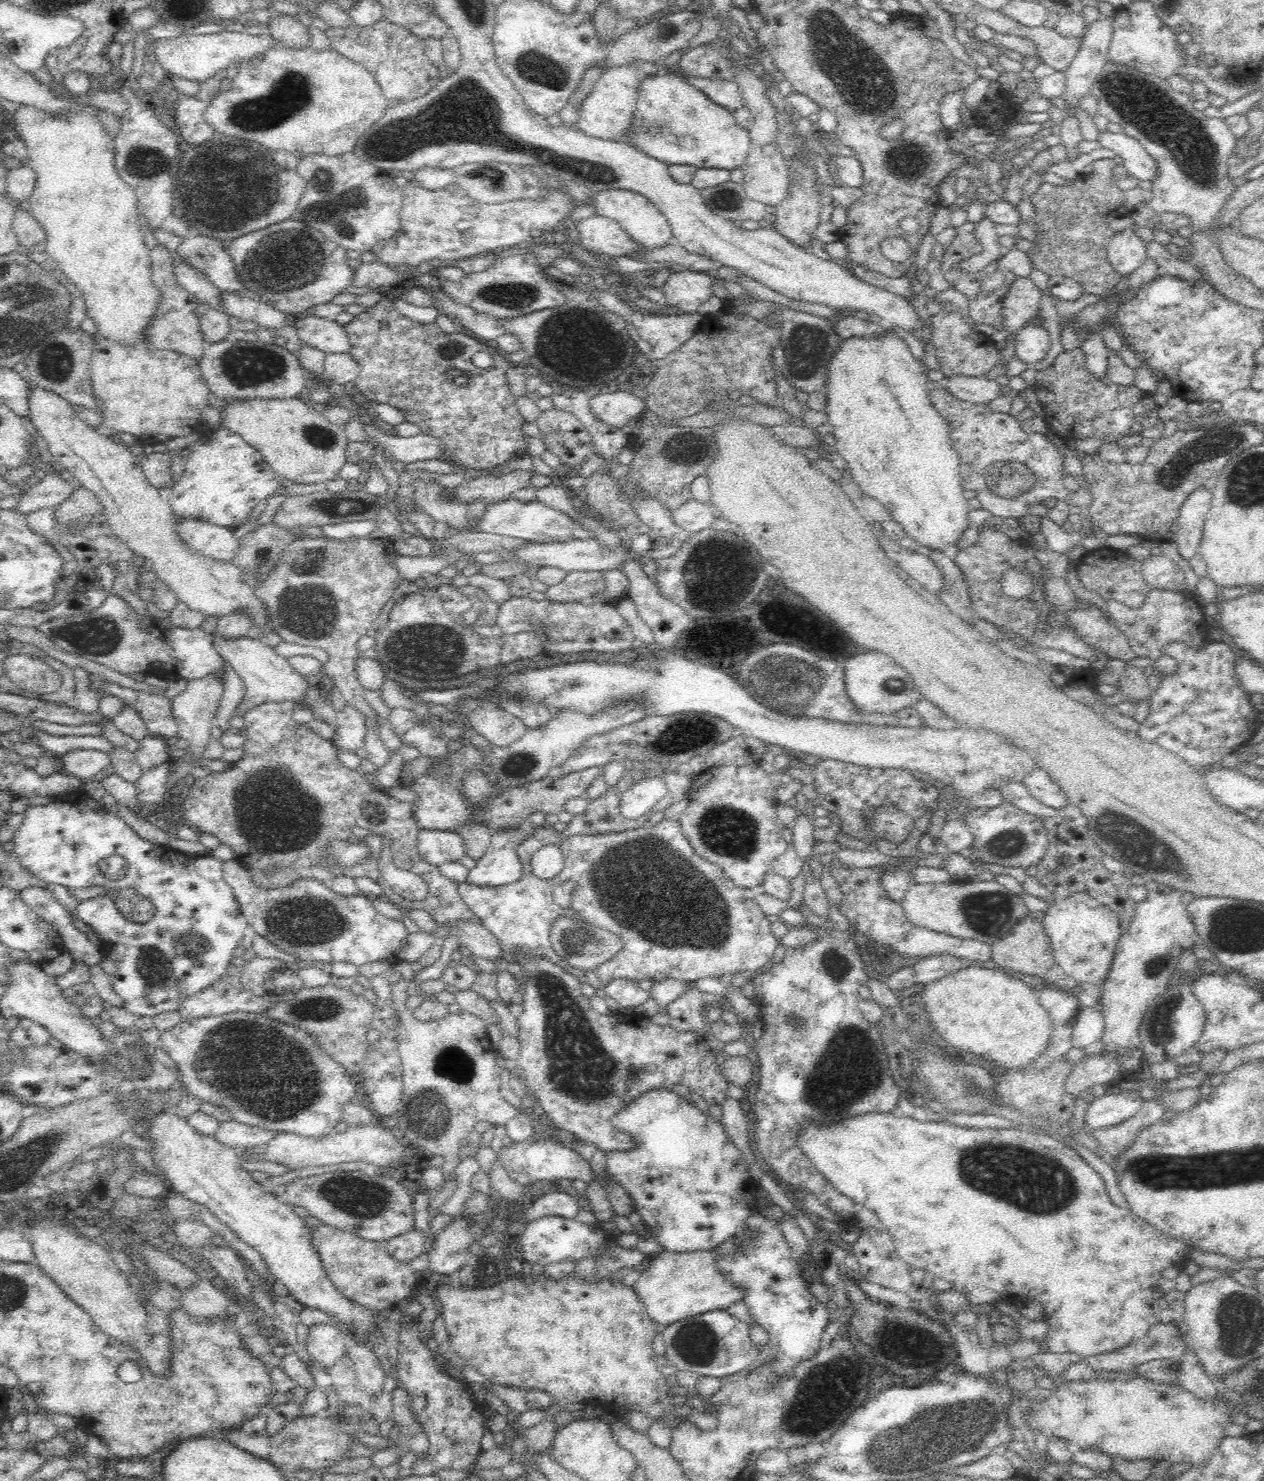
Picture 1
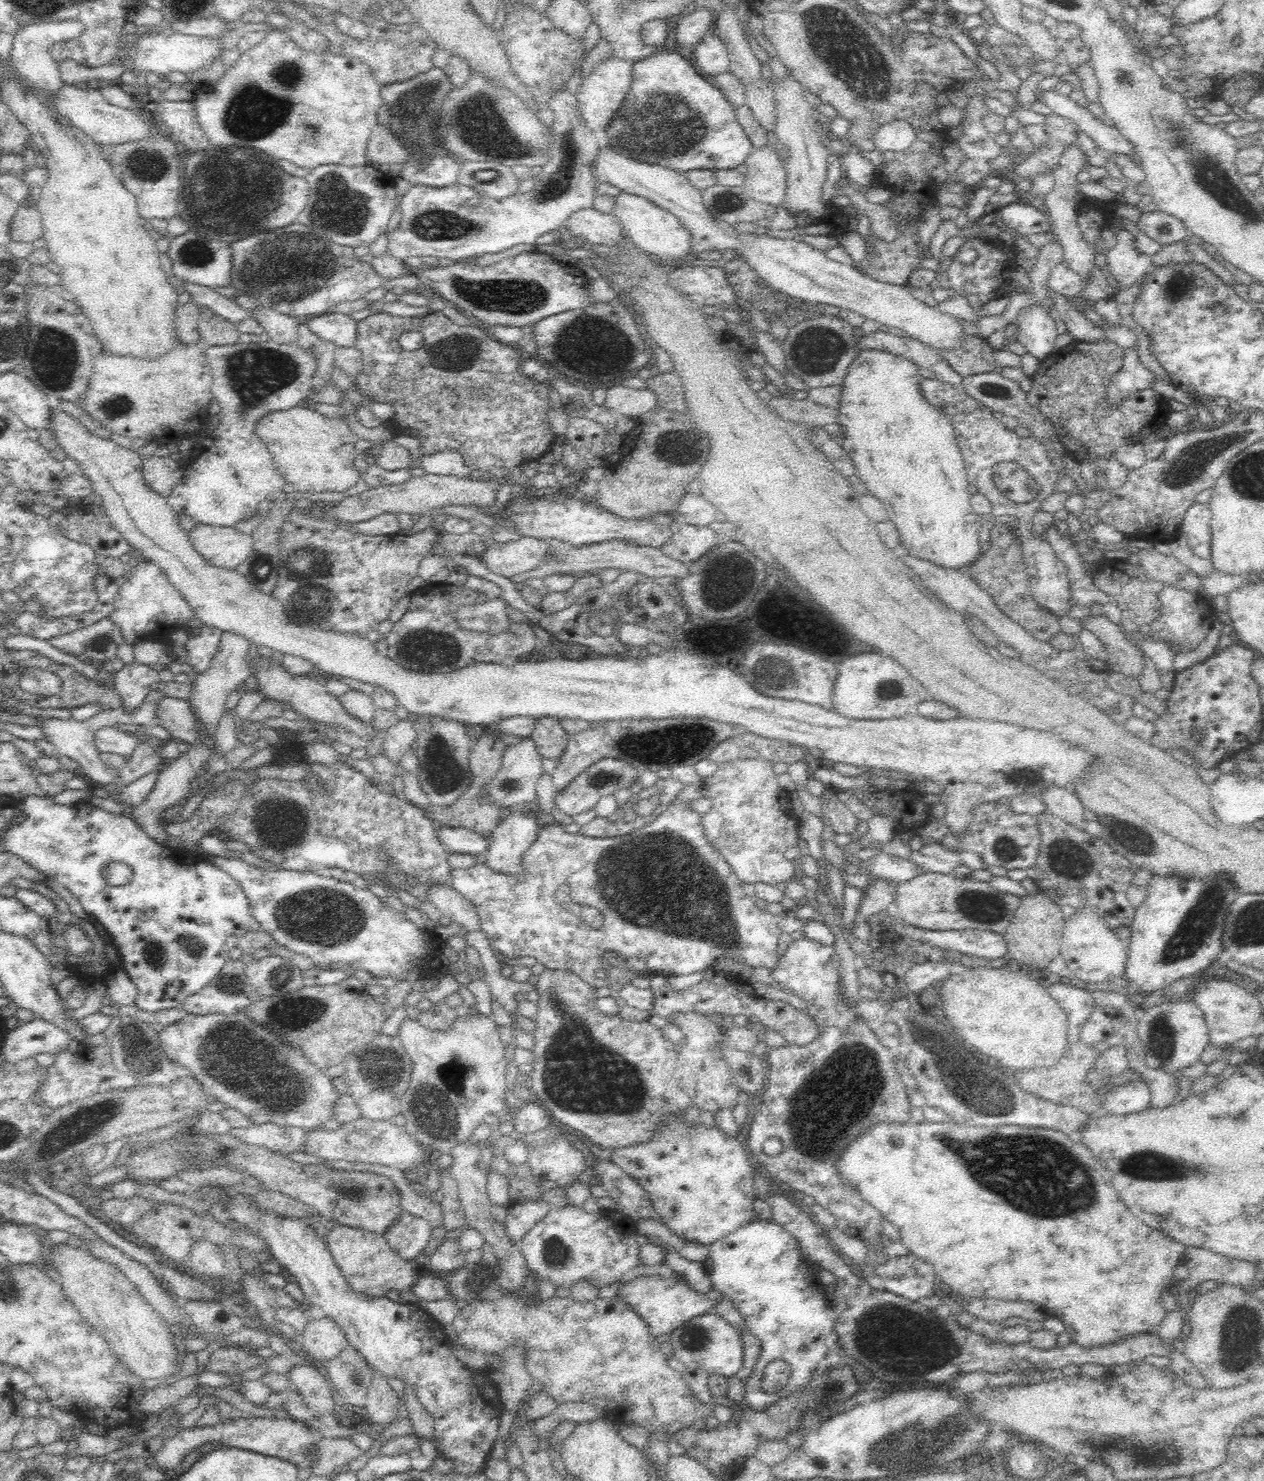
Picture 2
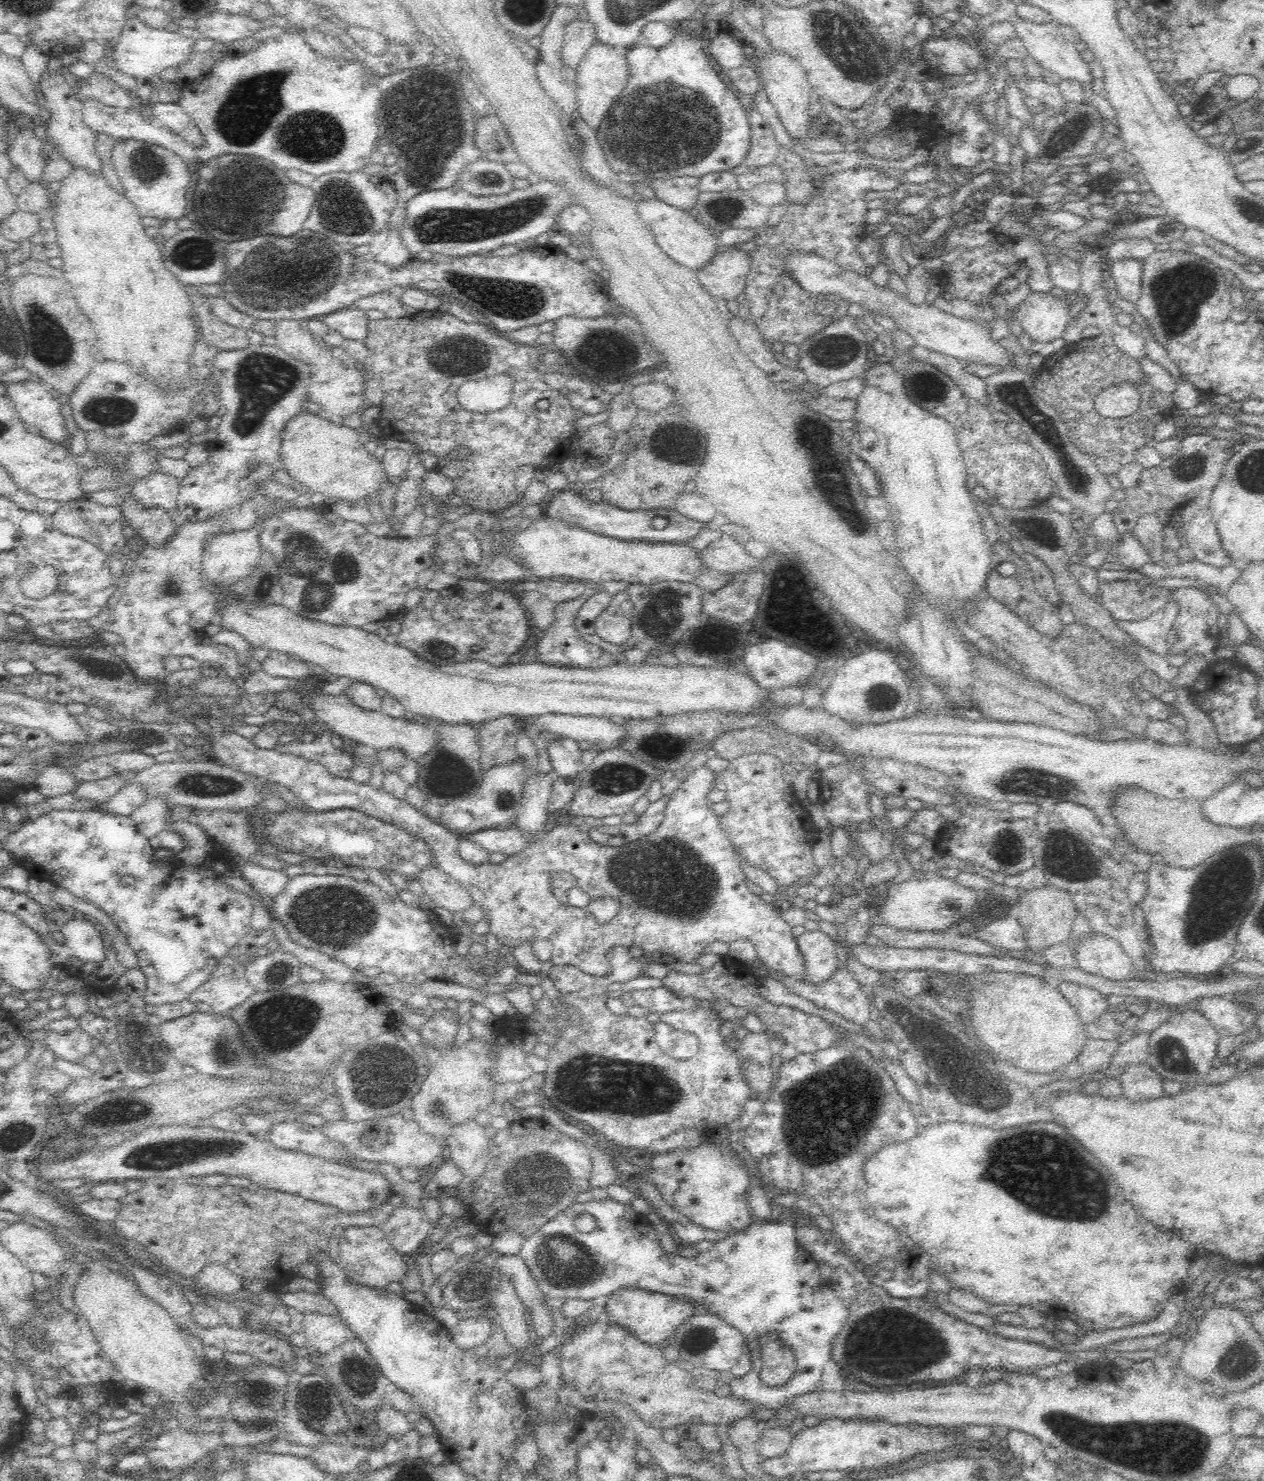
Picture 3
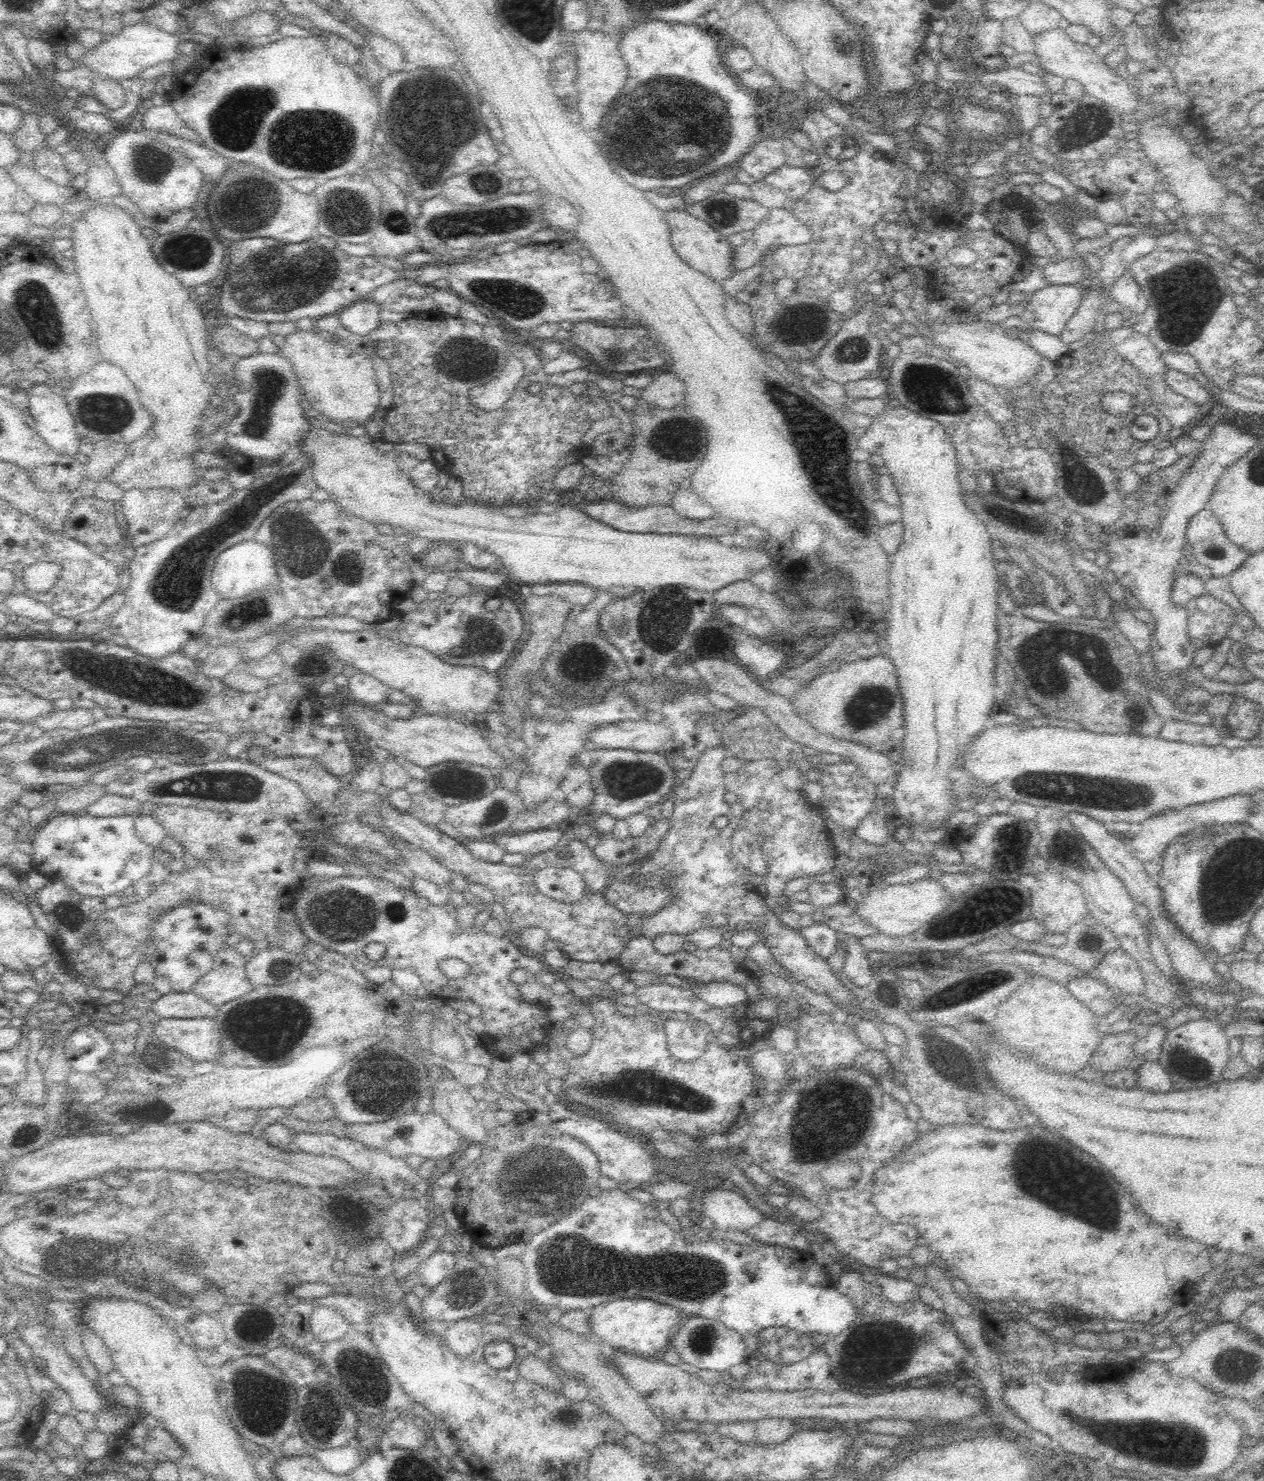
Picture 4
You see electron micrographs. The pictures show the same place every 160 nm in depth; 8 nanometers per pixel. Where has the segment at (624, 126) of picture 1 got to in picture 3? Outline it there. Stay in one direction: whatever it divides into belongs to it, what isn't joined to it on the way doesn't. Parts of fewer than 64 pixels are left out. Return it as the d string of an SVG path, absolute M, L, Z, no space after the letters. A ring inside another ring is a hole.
M595 40L588 46L588 50L586 50L579 66L578 74L576 74L578 114L580 114L580 118L582 118L592 130L596 130L596 128L602 124L608 108L612 108L612 104L616 102L618 94L620 94L620 92L624 90L624 86L628 84L626 50Z

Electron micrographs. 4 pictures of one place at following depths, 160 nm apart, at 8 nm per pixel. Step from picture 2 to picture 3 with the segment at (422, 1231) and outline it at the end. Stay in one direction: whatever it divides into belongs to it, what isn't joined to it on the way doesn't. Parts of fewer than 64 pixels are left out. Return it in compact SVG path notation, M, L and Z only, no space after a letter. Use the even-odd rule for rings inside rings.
M406 1205L396 1208L388 1219L380 1224L382 1233L387 1235L392 1247L400 1255L406 1257L408 1254L414 1254L427 1248L427 1242L429 1240L428 1233L432 1227L432 1221L427 1218L427 1214L423 1209L408 1208Z

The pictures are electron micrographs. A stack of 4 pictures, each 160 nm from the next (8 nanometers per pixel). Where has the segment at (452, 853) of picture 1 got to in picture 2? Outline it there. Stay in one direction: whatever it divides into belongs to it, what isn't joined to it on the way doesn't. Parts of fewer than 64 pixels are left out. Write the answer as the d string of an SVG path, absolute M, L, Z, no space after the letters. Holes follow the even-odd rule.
M437 826L440 843L444 846L448 854L472 853L478 855L490 850L490 836L484 837L478 831L472 831L466 828Z

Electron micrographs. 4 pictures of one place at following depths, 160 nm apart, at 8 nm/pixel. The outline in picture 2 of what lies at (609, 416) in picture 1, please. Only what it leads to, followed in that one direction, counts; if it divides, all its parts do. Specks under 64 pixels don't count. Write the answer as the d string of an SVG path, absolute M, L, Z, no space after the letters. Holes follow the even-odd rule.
M614 385L607 389L607 397L604 406L609 408L610 412L615 416L632 416L639 418L644 413L650 412L656 408L658 404L658 397L648 388L633 389L623 385Z

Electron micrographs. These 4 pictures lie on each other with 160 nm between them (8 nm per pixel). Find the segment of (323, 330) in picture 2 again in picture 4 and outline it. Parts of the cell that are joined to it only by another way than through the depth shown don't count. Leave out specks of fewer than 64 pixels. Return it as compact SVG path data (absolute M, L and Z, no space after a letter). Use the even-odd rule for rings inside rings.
M363 299L343 308L339 319L351 333L369 335L380 326L380 311L384 307L384 304Z

